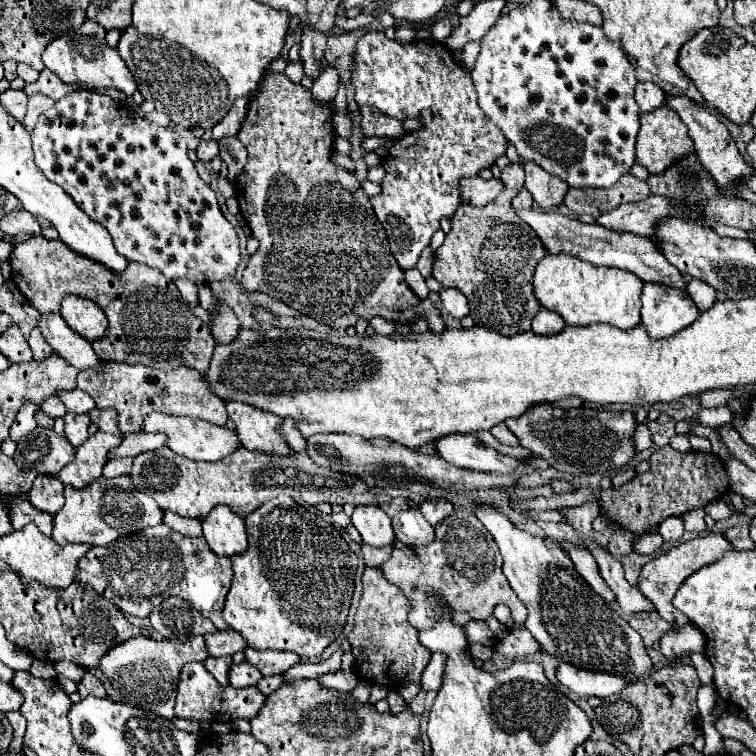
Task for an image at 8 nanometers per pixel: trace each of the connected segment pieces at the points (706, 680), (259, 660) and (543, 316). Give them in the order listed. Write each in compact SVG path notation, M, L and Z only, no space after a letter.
M690 654L690 660L698 672L698 678L702 684L710 684L712 682L712 666L710 662L706 660L704 654Z
M246 648L246 662L254 664L264 676L272 676L272 674L284 674L288 668L296 666L302 662L300 656L296 656L296 652L260 652L256 648Z
M542 308L532 320L532 332L536 334L558 334L564 328L564 320L558 312L550 312Z

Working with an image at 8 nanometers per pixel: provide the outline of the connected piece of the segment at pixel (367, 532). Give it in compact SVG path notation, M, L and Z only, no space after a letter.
M356 506L352 514L352 524L368 546L380 548L396 540L390 518L380 506Z

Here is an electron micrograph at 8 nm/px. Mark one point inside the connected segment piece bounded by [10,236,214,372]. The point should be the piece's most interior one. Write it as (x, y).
(149, 323)

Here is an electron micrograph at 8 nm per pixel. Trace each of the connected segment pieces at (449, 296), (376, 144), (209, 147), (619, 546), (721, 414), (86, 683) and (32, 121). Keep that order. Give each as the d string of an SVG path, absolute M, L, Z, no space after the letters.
M442 288L440 292L440 300L444 310L454 316L454 318L464 318L468 314L468 300L464 298L462 292L458 292L456 288Z
M368 137L363 141L362 146L367 152L373 152L376 148L390 148L393 144L393 140L389 140L383 137Z
M202 140L202 144L198 146L196 154L198 154L198 160L210 162L218 154L218 142L216 140Z
M628 530L614 534L608 542L608 552L612 552L612 556L626 556L628 552L632 552L632 538L634 534Z
M720 406L720 408L704 408L698 414L698 420L702 422L702 426L720 427L722 424L730 424L734 420L734 414L728 406Z
M85 674L77 689L81 699L92 694L97 697L105 697L106 691L101 682L90 674Z
M44 94L30 96L30 100L28 100L28 112L26 112L26 118L24 118L24 126L28 130L32 130L36 126L36 120L40 118L40 114L46 112L48 108L52 108L52 104L54 104L54 100L48 98L48 96L44 96Z

